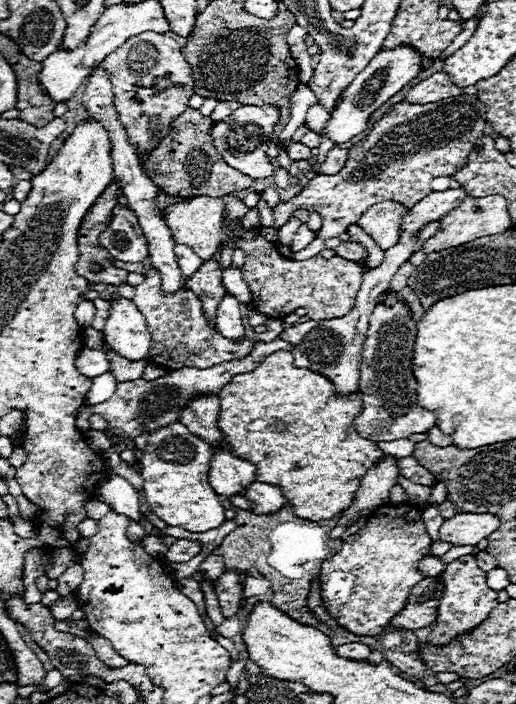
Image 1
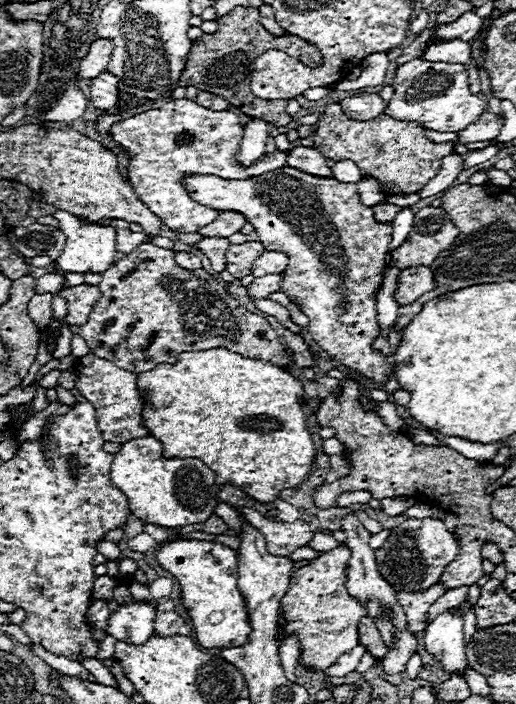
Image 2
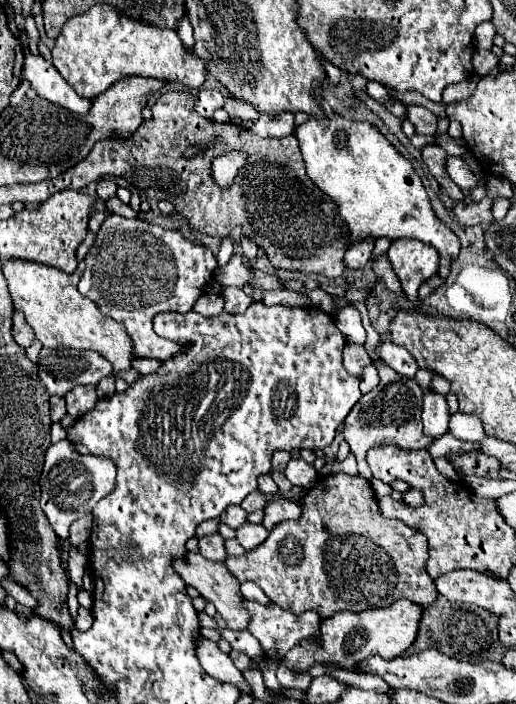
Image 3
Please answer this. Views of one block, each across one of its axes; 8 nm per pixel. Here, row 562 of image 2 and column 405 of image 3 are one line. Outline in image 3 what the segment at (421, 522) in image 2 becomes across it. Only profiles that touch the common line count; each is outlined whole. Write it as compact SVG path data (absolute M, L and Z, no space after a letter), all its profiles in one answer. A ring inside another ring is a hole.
M382 360L374 362L378 372L380 372L380 384L366 392L358 404L354 404L354 408L350 410L350 416L346 416L344 426L342 426L342 434L344 440L348 442L348 446L354 450L360 472L366 472L366 452L370 448L382 446L382 444L394 444L398 448L404 450L422 450L426 448L430 442L434 442L434 438L428 438L422 432L422 388L418 386L416 380L398 376L398 372L390 370Z

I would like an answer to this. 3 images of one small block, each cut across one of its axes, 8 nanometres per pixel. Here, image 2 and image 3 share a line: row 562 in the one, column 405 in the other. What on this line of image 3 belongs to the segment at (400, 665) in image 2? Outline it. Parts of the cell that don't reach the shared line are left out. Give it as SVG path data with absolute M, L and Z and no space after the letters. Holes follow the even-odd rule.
M386 340L378 346L378 356L384 360L384 364L388 364L390 368L394 368L398 374L402 374L406 378L414 378L414 374L418 370L418 364L410 356L410 352L390 340Z

